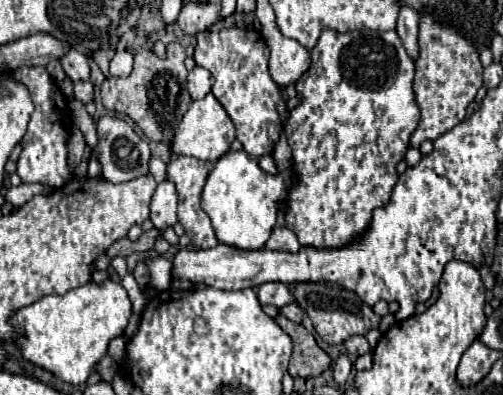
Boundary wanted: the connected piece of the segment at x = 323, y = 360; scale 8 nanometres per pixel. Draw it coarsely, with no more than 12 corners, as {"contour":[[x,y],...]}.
{"contour":[[287,317],[275,323],[293,339],[289,373],[315,377],[329,355],[303,325]]}

